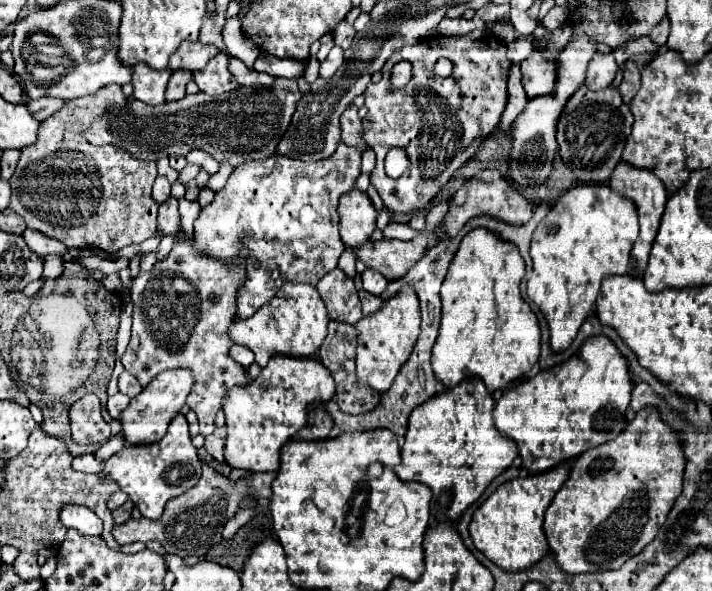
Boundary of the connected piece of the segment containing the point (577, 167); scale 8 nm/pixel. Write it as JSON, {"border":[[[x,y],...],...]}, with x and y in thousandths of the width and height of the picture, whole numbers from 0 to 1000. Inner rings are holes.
{"border":[[[822,144],[796,171],[794,188],[782,208],[782,242],[785,262],[796,283],[808,293],[816,310],[850,310],[858,289],[872,272],[872,259],[881,232],[886,228],[889,191],[883,178],[875,174],[864,147],[844,154],[827,154]]]}

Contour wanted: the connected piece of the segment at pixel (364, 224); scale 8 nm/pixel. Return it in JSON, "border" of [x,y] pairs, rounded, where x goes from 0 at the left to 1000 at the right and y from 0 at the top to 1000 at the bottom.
{"border":[[[501,320],[482,330],[476,340],[476,398],[485,418],[501,421],[518,408],[521,394],[527,391],[529,357],[518,333]]]}

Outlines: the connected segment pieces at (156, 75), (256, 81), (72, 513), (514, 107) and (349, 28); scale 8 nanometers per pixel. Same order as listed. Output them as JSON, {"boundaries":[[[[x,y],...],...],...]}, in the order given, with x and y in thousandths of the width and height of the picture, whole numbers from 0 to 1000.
{"boundaries":[[[[192,107],[187,113],[187,164],[206,174],[206,178],[226,178],[232,174],[232,151],[240,130],[237,117],[212,120],[204,107]]],[[[327,100],[327,107],[322,110],[324,127],[338,140],[338,144],[350,144],[350,147],[369,147],[369,151],[381,151],[383,144],[383,130],[375,124],[361,124],[353,120],[347,110],[341,110],[336,100]]],[[[91,854],[86,865],[86,882],[94,895],[108,895],[114,905],[128,905],[128,909],[142,909],[145,885],[142,878],[122,858],[111,854]]],[[[721,107],[718,110],[718,120],[715,120],[715,154],[712,154],[712,181],[704,195],[704,208],[698,212],[695,222],[712,222],[715,212],[723,205],[723,198],[735,188],[737,174],[740,174],[740,161],[732,147],[732,120],[729,120],[729,110]]],[[[487,36],[476,39],[476,46],[468,52],[468,69],[471,69],[471,76],[476,76],[479,83],[493,80],[496,63],[499,63],[499,49],[496,49],[496,42],[490,42]]]]}

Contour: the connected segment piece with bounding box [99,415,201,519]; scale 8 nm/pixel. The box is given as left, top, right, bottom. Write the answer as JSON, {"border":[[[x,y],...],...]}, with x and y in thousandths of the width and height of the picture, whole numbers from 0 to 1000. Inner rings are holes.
{"border":[[[249,702],[237,716],[235,736],[226,746],[212,750],[212,753],[195,753],[195,756],[176,753],[164,770],[159,770],[147,783],[139,804],[162,814],[181,838],[181,844],[198,865],[201,875],[223,878],[237,844],[251,841],[268,824],[274,824],[274,817],[279,814],[279,797],[282,797],[282,780],[277,773],[277,760],[268,750],[263,709],[260,702]]]}

